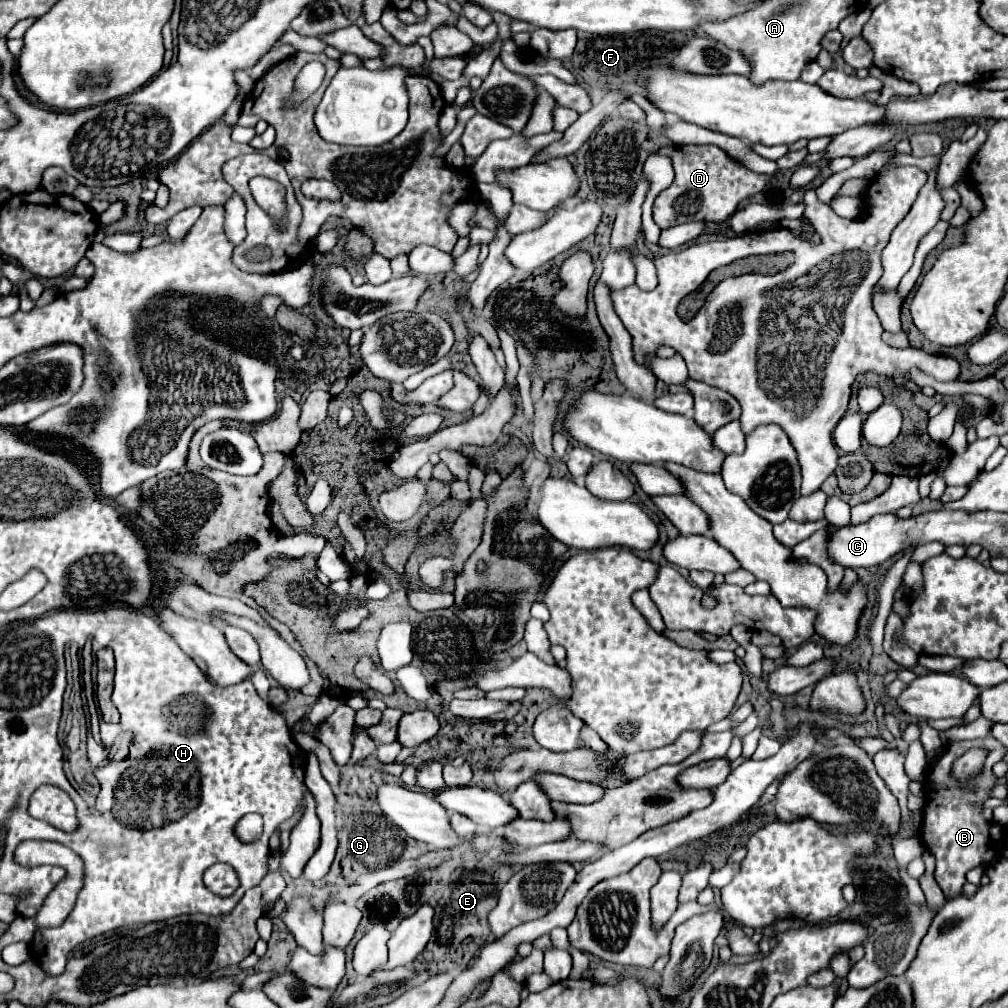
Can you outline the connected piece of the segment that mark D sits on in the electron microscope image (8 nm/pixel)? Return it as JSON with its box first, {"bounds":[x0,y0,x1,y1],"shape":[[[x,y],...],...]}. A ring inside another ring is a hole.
{"bounds":[653,144,769,228],"shape":[[[713,144],[663,146],[657,150],[657,154],[671,156],[675,168],[673,184],[667,190],[659,192],[653,204],[653,220],[659,224],[659,228],[671,228],[687,222],[723,222],[737,210],[739,202],[749,196],[755,196],[769,182],[767,174],[757,174],[737,162],[731,162],[731,158],[719,146]]]}

